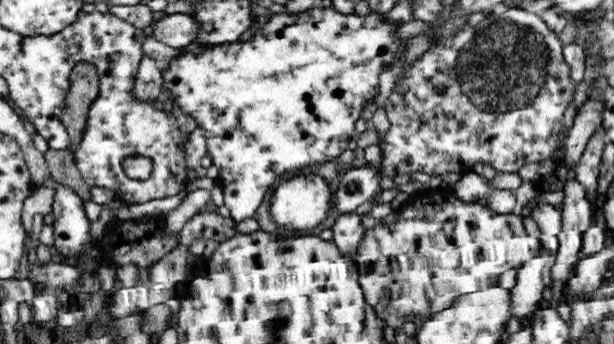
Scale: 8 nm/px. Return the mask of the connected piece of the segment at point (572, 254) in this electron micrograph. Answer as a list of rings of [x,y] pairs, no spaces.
[[[569,180],[563,189],[562,231],[558,236],[560,247],[555,255],[552,277],[567,281],[580,260],[582,236],[592,224],[592,219],[591,206],[585,202],[586,189],[577,180]]]

